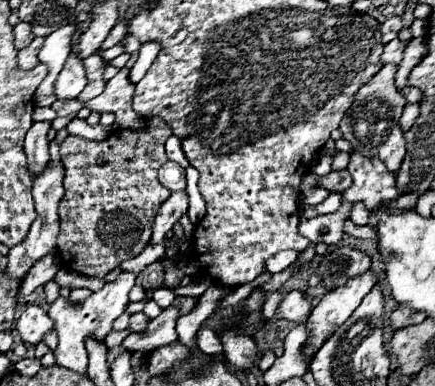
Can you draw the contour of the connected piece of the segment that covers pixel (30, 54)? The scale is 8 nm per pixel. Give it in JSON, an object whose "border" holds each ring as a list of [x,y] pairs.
{"border":[[[37,36],[37,38],[33,38],[33,42],[31,42],[27,48],[19,50],[19,66],[21,66],[23,70],[31,70],[31,68],[35,68],[35,66],[39,64],[37,54],[39,54],[39,50],[41,50],[41,46],[43,46],[43,40],[45,40],[45,38]]]}

